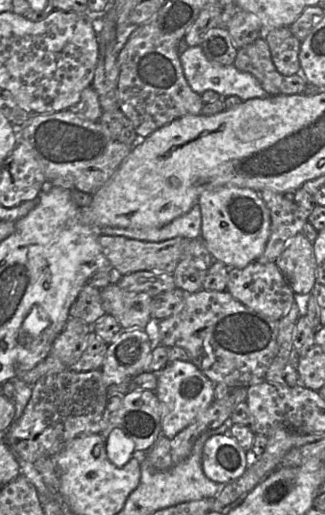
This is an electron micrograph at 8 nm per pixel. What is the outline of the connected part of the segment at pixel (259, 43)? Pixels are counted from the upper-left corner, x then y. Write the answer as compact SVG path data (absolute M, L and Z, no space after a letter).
M262 37L238 48L233 66L253 75L269 96L303 94L307 81L302 74L280 74L275 68L269 46Z

